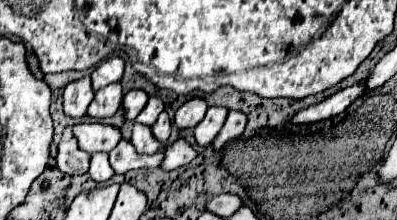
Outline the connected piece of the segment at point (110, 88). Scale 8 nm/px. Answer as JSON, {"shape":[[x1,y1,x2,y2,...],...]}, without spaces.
{"shape":[[120,81,110,83,104,89,98,89,96,91,94,101,88,107,88,115,96,117,96,119,112,117,118,111,118,107,122,105,122,99,124,99,124,93,122,93]]}

